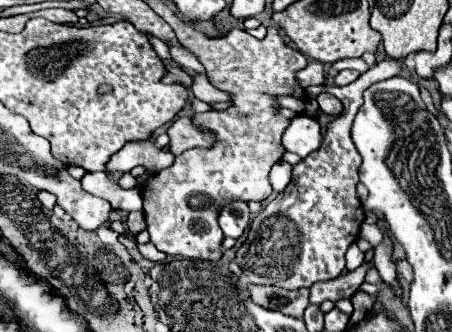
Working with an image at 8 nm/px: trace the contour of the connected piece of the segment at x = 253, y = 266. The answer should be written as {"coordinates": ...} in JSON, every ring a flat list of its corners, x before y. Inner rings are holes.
{"coordinates":[[385,59,377,63,377,67,365,71,351,85,319,85,305,89,310,98,316,98,319,93,335,95,343,103,343,111,329,123,321,147,293,165,291,183,285,191,269,201,251,221,249,233,235,253,235,263,241,267,249,283,277,285,291,291,311,287,317,281,335,279,345,269,345,251,357,241,359,225,363,223,363,207,355,193,361,155,351,141,351,123,363,103,363,91,369,83,395,77,399,71,401,61]]}

